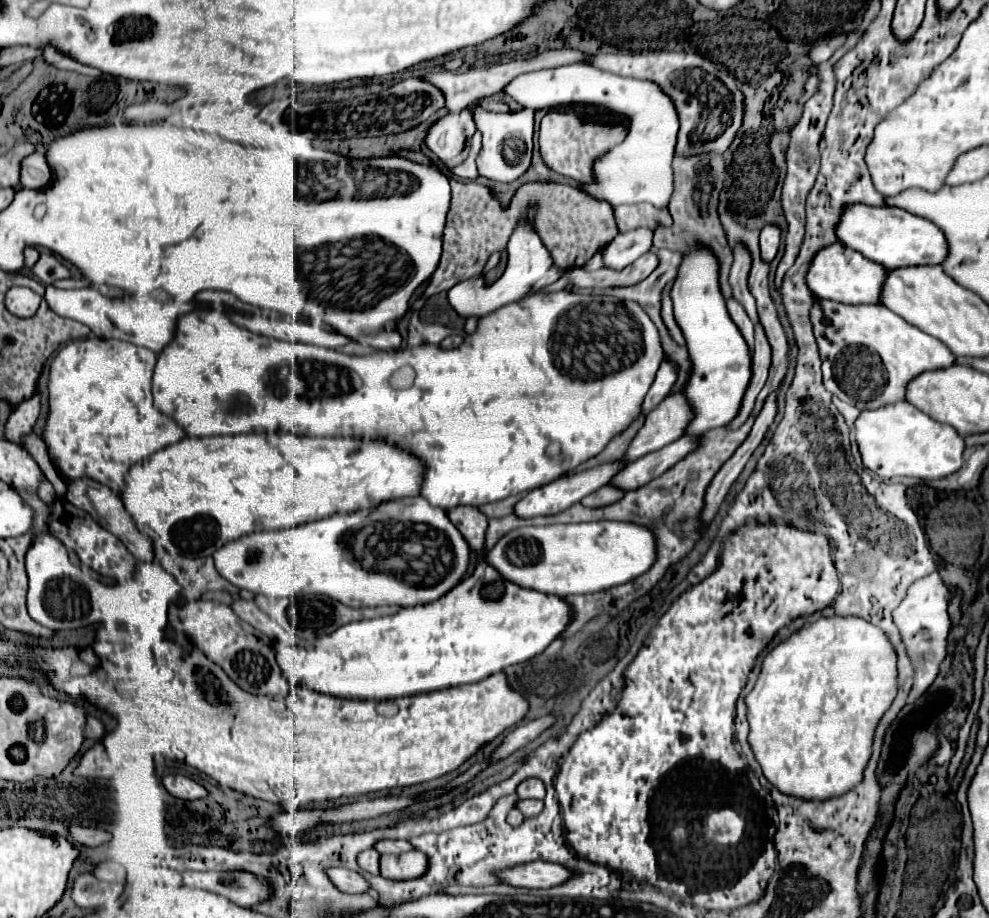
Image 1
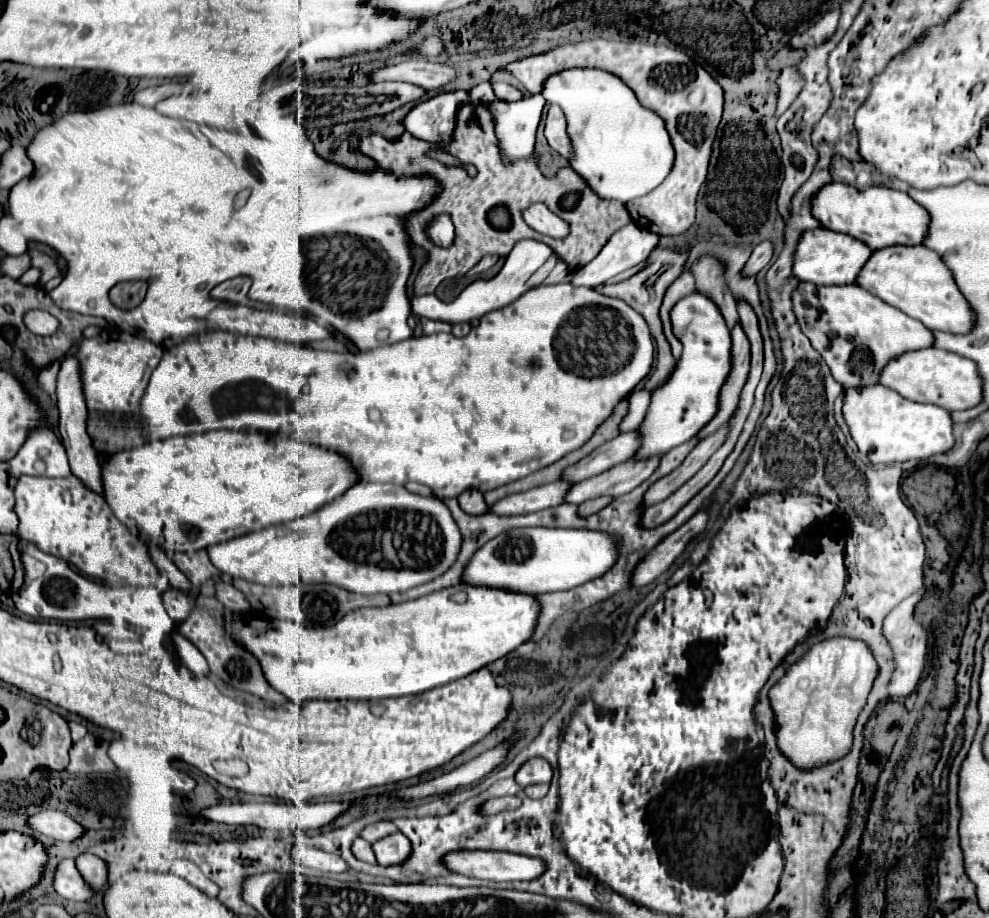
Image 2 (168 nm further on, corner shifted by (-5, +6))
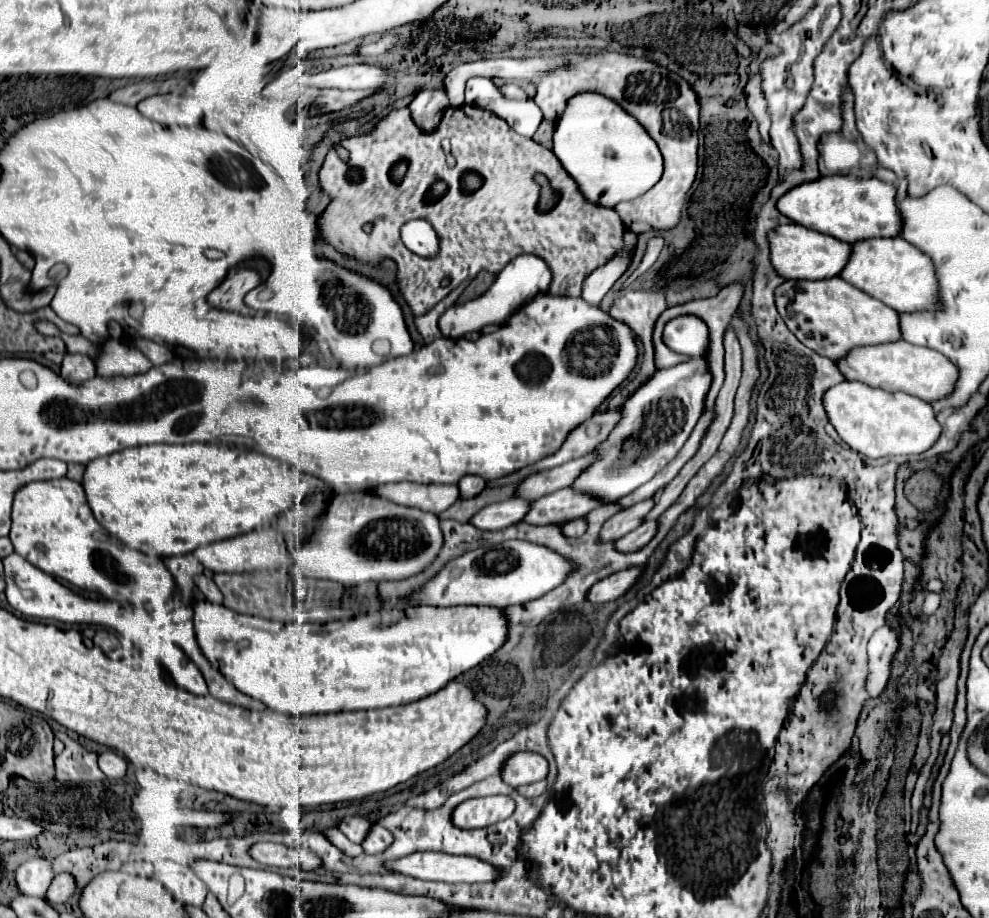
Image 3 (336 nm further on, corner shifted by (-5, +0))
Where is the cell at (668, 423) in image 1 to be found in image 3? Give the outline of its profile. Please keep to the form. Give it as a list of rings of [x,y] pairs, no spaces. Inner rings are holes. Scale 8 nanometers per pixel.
[[[588,453],[582,459],[574,459],[570,463],[560,465],[560,467],[528,475],[516,487],[516,497],[526,499],[526,501],[534,501],[534,499],[550,495],[562,487],[568,487],[582,473],[582,469],[592,463],[592,459],[594,459],[594,455]]]

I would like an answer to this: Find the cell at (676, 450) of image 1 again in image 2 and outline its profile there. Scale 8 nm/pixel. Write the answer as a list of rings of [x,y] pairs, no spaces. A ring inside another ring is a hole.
[[[662,455],[646,457],[646,459],[630,459],[596,477],[574,483],[566,495],[566,501],[580,505],[582,501],[588,501],[600,495],[610,495],[610,497],[626,495],[632,489],[636,489],[640,483],[644,483],[658,469],[660,459]]]

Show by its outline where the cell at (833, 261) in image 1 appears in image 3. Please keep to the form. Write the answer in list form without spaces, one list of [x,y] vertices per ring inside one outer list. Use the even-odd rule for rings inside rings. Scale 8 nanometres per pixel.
[[[780,225],[774,231],[770,231],[768,237],[768,249],[770,249],[770,261],[774,265],[774,269],[778,271],[778,275],[782,275],[784,279],[828,279],[828,277],[836,277],[848,257],[850,257],[850,245],[844,241],[838,241],[830,235],[822,235],[818,231],[810,231],[802,225]]]

